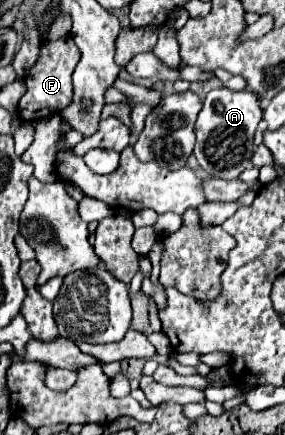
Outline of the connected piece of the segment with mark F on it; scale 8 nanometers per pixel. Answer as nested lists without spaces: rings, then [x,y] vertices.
[[[64,36],[54,42],[42,42],[38,60],[24,78],[28,90],[18,104],[20,120],[36,122],[40,118],[58,114],[60,108],[68,106],[68,100],[72,100],[72,72],[78,60],[80,60],[80,50],[76,48],[76,42],[72,40],[72,36]]]

